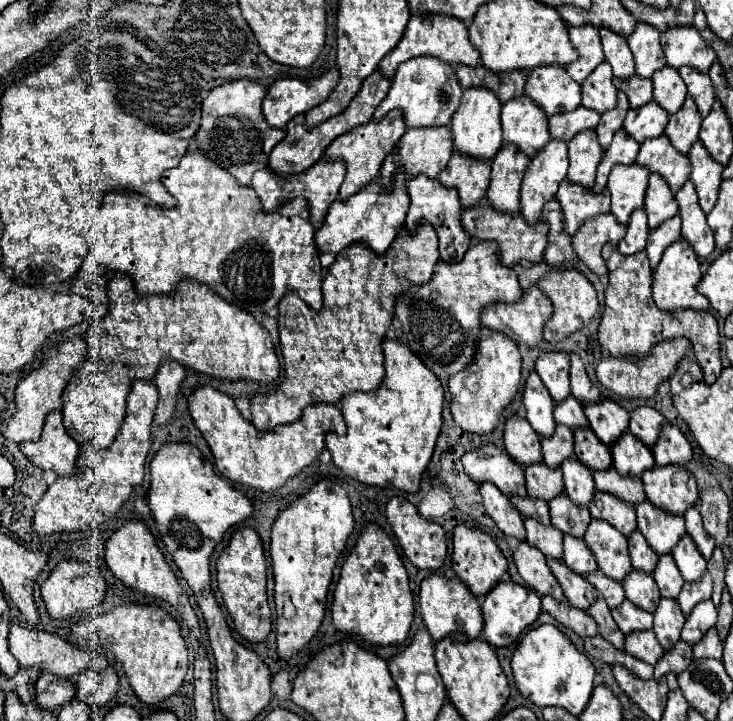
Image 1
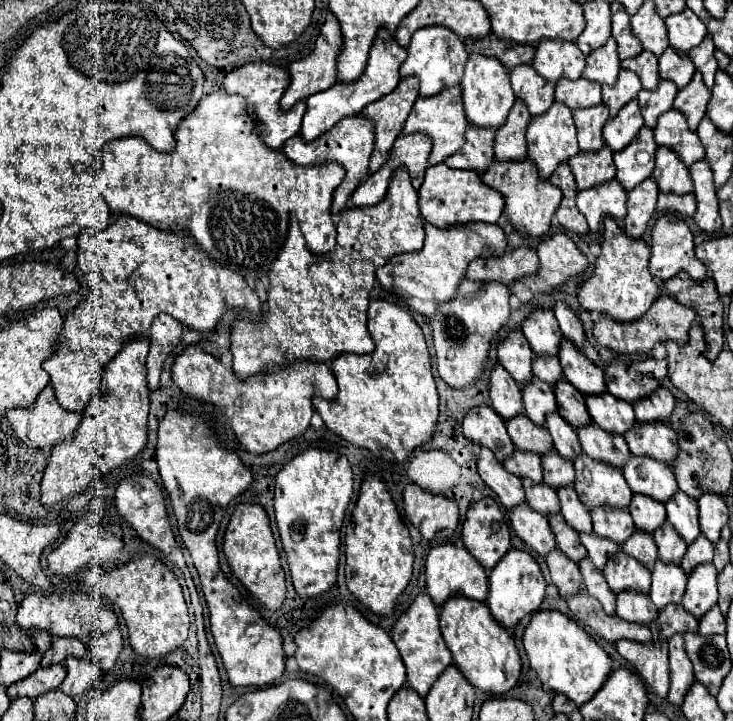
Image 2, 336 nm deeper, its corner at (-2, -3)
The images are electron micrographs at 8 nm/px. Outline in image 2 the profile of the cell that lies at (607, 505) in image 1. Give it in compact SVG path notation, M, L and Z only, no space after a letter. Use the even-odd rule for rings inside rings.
M584 453L574 459L574 467L574 489L580 495L582 503L586 503L586 507L628 507L632 499L632 489L628 487L622 469L616 469L614 465L604 461L596 461Z

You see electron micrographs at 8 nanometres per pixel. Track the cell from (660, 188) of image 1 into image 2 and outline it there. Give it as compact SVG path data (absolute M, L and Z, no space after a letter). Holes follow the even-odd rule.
M658 147L656 149L656 169L654 169L654 179L660 187L660 191L668 193L690 193L692 191L692 177L690 169L682 163L682 159L676 155L676 151L668 147Z

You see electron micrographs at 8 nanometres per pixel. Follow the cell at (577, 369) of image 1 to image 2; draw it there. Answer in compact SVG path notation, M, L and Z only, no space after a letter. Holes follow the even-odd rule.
M558 301L554 305L554 315L556 315L558 323L560 323L560 329L562 329L564 337L570 339L570 341L574 341L576 347L580 349L584 345L586 337L584 337L584 327L582 327L578 315L566 303L562 303L562 301Z

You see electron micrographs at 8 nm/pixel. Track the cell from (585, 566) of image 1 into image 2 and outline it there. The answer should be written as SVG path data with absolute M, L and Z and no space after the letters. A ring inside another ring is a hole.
M572 485L560 487L558 489L560 497L560 513L568 521L570 527L574 527L578 533L592 533L592 523L590 523L590 511L588 507L578 499L576 491Z

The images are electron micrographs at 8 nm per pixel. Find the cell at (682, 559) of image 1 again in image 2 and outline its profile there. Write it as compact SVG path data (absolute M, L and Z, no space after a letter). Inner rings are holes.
M676 491L672 499L668 499L666 511L668 511L668 521L674 525L674 529L684 537L686 543L692 543L698 533L698 501L690 499L682 491Z

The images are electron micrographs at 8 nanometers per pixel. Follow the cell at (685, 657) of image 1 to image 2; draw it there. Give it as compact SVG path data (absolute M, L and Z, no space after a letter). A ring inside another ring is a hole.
M668 605L664 609L660 609L658 617L650 623L650 631L652 631L652 639L660 641L660 639L670 639L670 635L674 633L696 633L698 631L698 619L692 617L692 613L688 613L682 605Z

